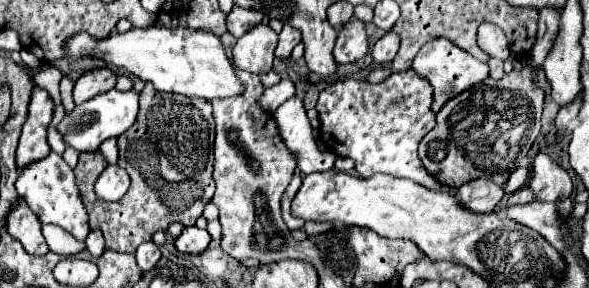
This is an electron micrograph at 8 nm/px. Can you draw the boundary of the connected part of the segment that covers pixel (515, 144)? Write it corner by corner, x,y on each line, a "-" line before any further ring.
524,66
522,70
512,70
502,80
486,78
486,84
482,82
476,84
474,88
468,88
466,92
460,92
440,108
440,112
436,114
436,126
420,142
418,156
424,168
432,176
436,176
442,184
448,184
452,188
460,188
464,182
476,178
486,178
502,186
506,184
514,168
520,166
520,160
528,156
540,132
542,104
544,104
544,92
532,82
532,66

